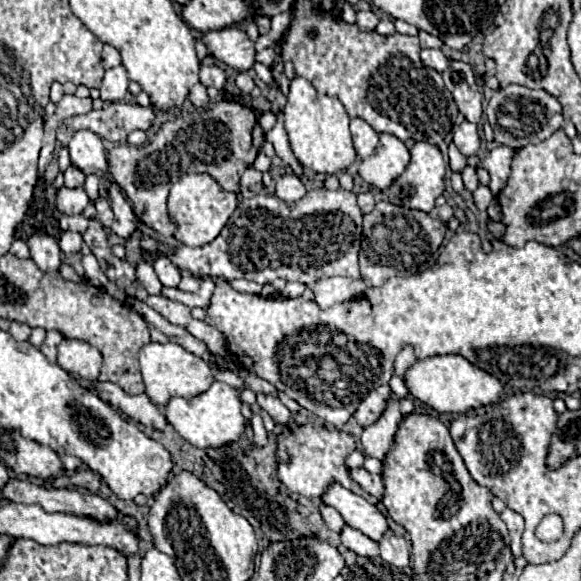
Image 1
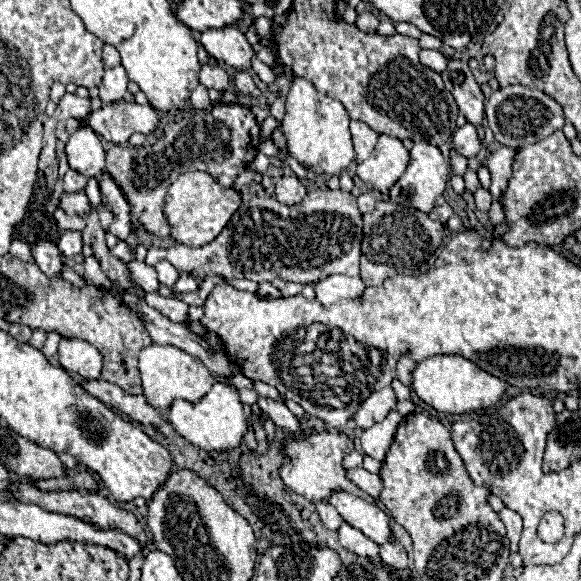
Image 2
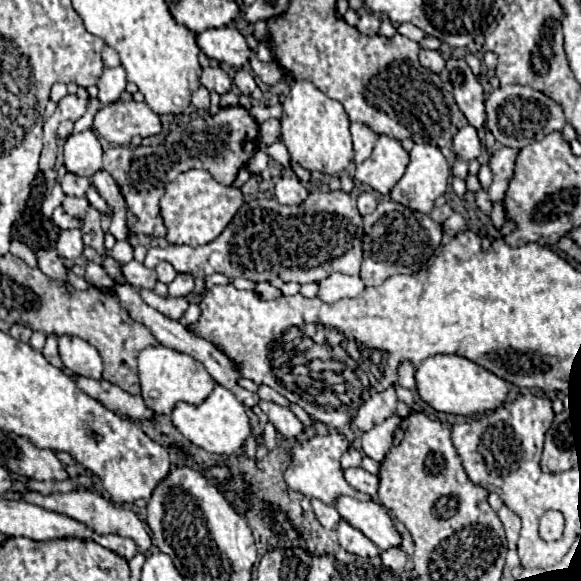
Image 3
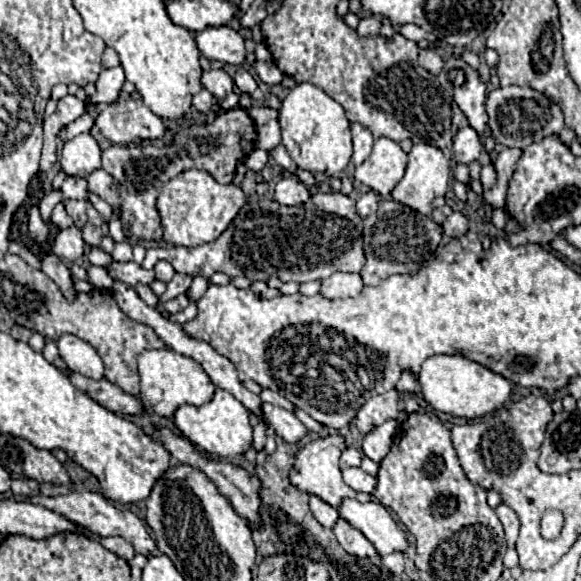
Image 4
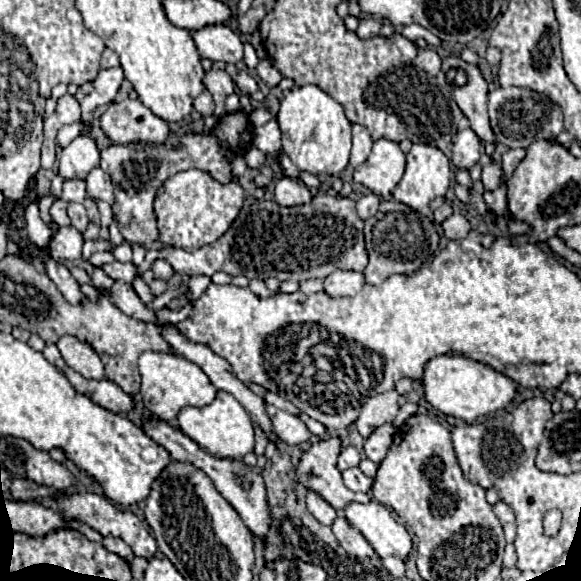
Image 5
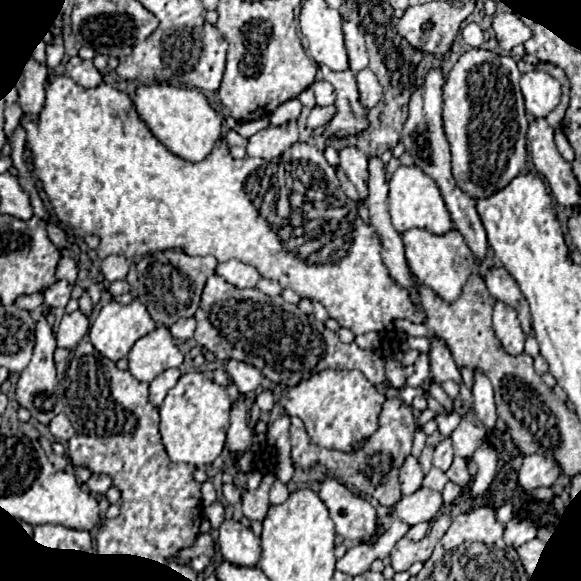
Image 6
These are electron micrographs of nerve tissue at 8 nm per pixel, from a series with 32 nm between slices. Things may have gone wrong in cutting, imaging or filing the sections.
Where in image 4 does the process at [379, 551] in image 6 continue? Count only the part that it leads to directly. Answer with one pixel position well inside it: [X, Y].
[110, 85]

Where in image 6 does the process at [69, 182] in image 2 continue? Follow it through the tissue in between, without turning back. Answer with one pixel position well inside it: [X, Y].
[435, 479]

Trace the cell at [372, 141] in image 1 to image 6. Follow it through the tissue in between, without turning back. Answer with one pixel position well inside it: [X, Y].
[158, 386]

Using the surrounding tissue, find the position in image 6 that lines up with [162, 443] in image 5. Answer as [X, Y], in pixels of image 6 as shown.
[476, 217]

